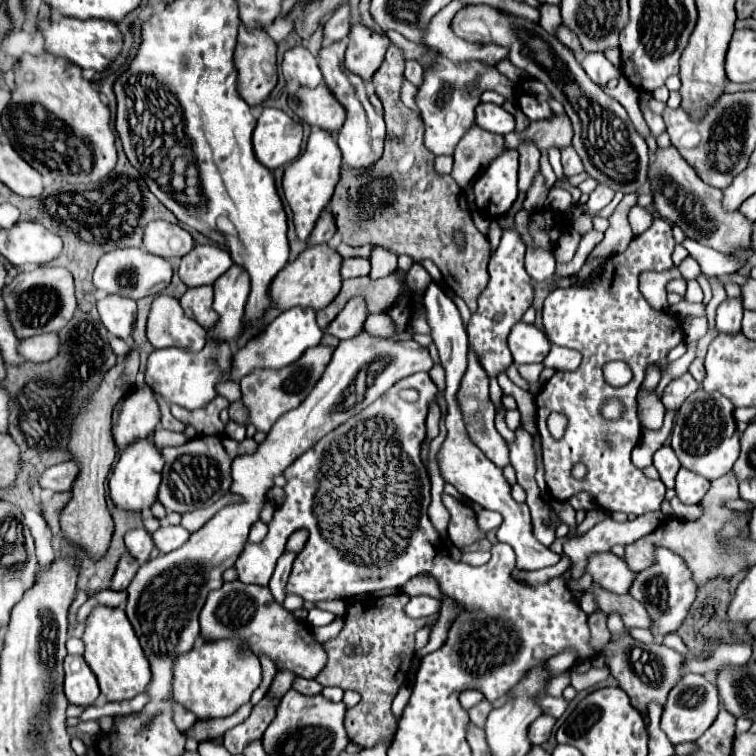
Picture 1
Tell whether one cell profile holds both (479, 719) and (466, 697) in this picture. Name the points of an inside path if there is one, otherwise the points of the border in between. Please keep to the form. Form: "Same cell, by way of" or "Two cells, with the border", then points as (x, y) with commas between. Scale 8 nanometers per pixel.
Two cells, with the border (468, 711), (475, 704), (478, 704), (481, 700), (484, 700), (484, 697)

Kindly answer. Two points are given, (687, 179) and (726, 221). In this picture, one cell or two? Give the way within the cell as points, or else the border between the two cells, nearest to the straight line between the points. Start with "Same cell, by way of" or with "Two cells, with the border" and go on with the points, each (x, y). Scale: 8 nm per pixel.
Same cell, by way of (705, 198)

